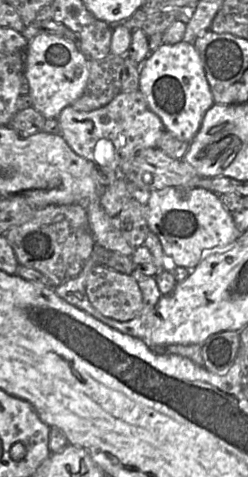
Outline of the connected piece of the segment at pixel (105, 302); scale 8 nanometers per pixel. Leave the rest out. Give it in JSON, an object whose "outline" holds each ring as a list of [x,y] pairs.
{"outline":[[[102,265],[91,269],[86,293],[93,307],[105,317],[126,322],[139,314],[143,296],[136,279]]]}

